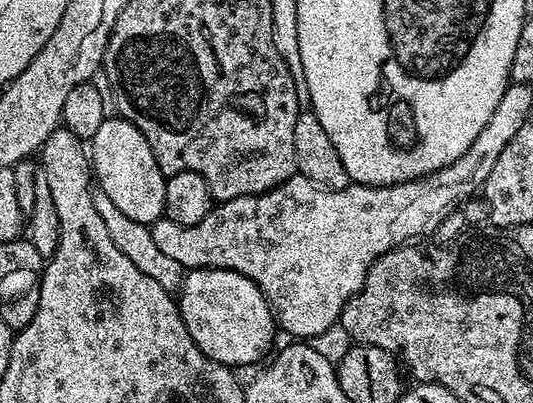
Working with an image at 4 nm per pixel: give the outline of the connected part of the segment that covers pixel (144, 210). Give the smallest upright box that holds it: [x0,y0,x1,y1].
[90,118,166,227]

